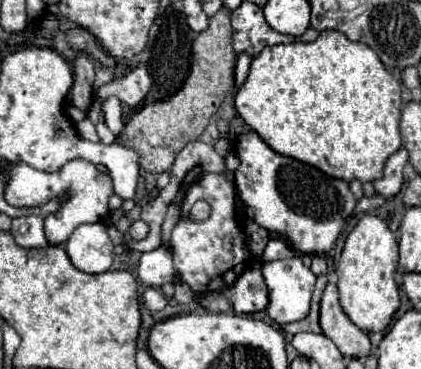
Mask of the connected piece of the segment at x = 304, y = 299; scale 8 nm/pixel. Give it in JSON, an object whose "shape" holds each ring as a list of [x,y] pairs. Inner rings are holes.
{"shape":[[[294,256],[288,260],[266,262],[262,266],[262,274],[264,274],[266,286],[270,292],[270,304],[266,308],[266,314],[280,326],[304,320],[310,312],[310,300],[312,300],[312,292],[314,292],[314,284],[316,284],[316,274],[310,272],[308,266],[304,266],[300,256]]]}

